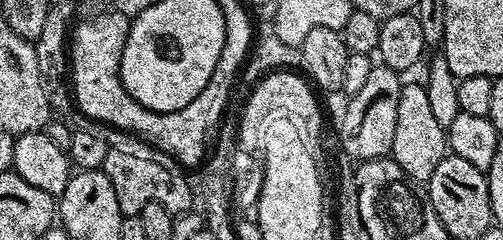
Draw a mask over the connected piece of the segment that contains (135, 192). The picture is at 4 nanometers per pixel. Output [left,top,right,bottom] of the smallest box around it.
[102,148,194,215]

